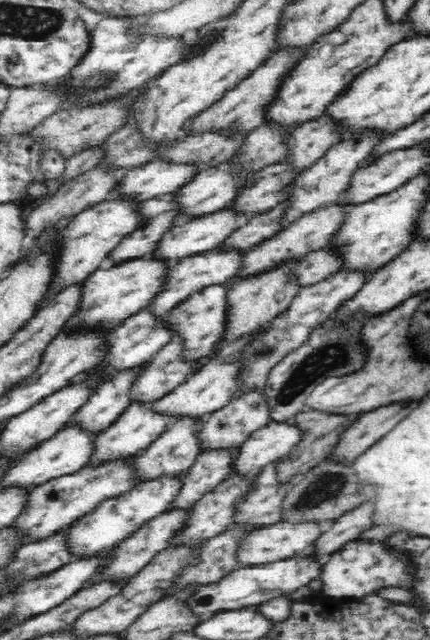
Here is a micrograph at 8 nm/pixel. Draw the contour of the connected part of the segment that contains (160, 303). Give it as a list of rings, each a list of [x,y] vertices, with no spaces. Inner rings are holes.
[[[212,249],[205,253],[180,259],[175,263],[169,263],[165,270],[165,279],[161,284],[160,292],[151,298],[144,310],[156,317],[162,317],[173,306],[202,290],[202,288],[221,285],[233,274],[236,274],[238,267],[241,265],[241,254],[242,252],[236,252],[235,250],[225,252],[225,250]]]

